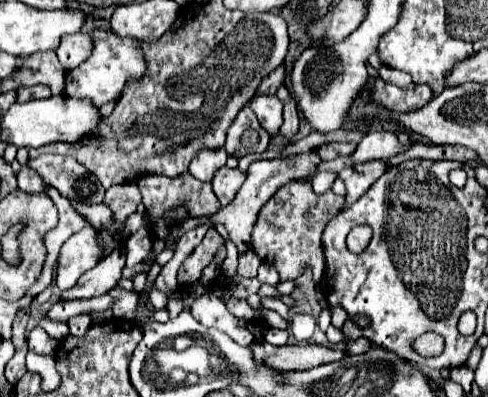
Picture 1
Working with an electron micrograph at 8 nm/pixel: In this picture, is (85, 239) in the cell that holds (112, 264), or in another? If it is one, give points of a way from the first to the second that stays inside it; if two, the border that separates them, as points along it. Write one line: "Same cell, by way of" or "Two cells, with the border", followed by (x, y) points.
Two cells, with the border (62, 292), (72, 289), (77, 284), (79, 277), (82, 277), (89, 269), (99, 264), (100, 258)

